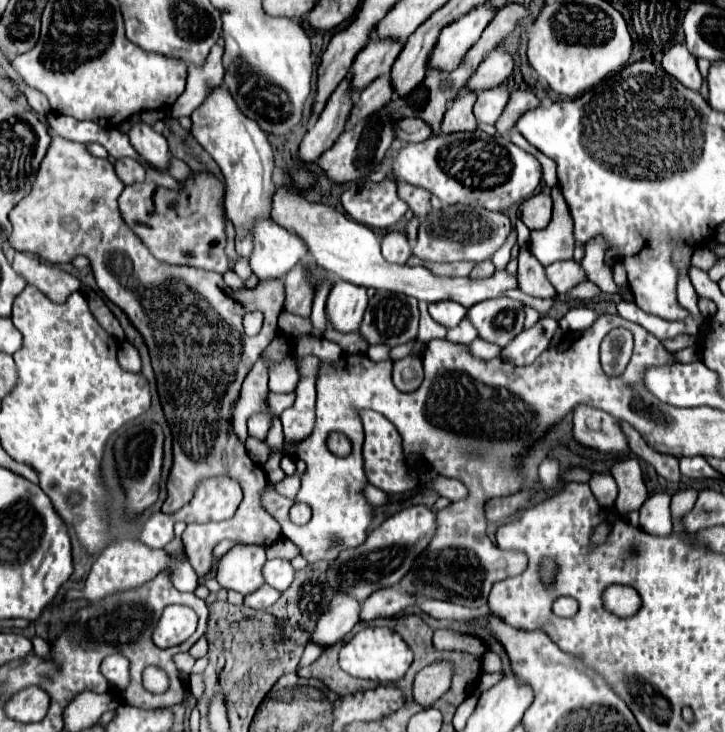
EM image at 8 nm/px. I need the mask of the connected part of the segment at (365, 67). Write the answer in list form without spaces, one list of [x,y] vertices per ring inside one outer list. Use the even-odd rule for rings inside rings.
[[[371,39],[369,45],[365,45],[351,67],[351,87],[353,91],[365,89],[373,79],[377,77],[387,77],[391,71],[393,61],[401,53],[401,43],[399,41],[377,41]]]

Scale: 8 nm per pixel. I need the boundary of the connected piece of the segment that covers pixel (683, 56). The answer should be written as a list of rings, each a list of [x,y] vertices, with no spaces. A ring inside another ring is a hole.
[[[675,43],[671,45],[661,59],[661,65],[667,73],[671,73],[673,77],[677,77],[677,81],[681,81],[683,85],[691,87],[691,89],[699,89],[703,83],[703,77],[697,69],[697,61],[695,57],[689,53],[685,43]]]

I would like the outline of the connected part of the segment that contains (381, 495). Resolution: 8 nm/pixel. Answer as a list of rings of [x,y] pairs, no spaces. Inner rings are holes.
[[[365,485],[363,495],[365,495],[365,499],[371,505],[385,505],[387,503],[387,493],[381,491],[381,489],[377,489],[377,487],[373,487],[373,485]]]

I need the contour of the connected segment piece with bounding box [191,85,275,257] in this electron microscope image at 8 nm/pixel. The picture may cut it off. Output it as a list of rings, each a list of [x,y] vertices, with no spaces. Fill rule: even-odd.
[[[219,85],[207,93],[205,101],[191,115],[191,121],[193,121],[193,127],[191,127],[193,137],[217,161],[217,165],[221,167],[221,171],[225,175],[225,181],[227,181],[225,211],[237,229],[237,237],[235,237],[237,255],[249,257],[251,249],[253,249],[253,245],[251,245],[253,239],[249,235],[249,229],[255,219],[259,219],[259,217],[269,219],[271,197],[275,191],[275,183],[271,179],[273,151],[269,147],[267,135],[265,135],[265,131],[261,131],[261,127],[253,119],[245,117],[237,109],[237,103],[233,101],[233,97],[225,89],[225,85]]]

